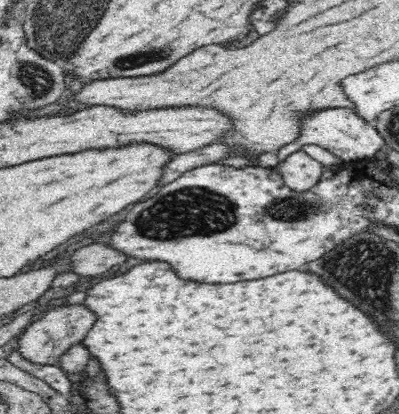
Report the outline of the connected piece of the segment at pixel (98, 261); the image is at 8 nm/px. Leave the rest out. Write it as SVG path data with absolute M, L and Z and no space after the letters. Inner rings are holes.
M107 243L89 244L75 250L71 255L70 273L73 276L93 277L102 275L107 269L121 265L125 261L127 257Z

